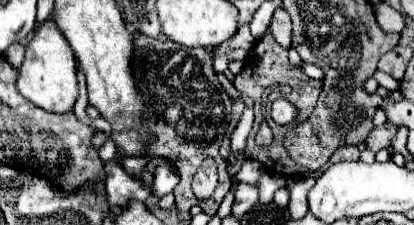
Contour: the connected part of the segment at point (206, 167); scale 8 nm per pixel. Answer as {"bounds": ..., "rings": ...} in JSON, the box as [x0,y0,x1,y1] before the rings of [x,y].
{"bounds":[193,159,217,201],"rings":[[[205,159],[193,177],[193,193],[197,199],[205,201],[211,197],[217,185],[217,165],[213,159]]]}

